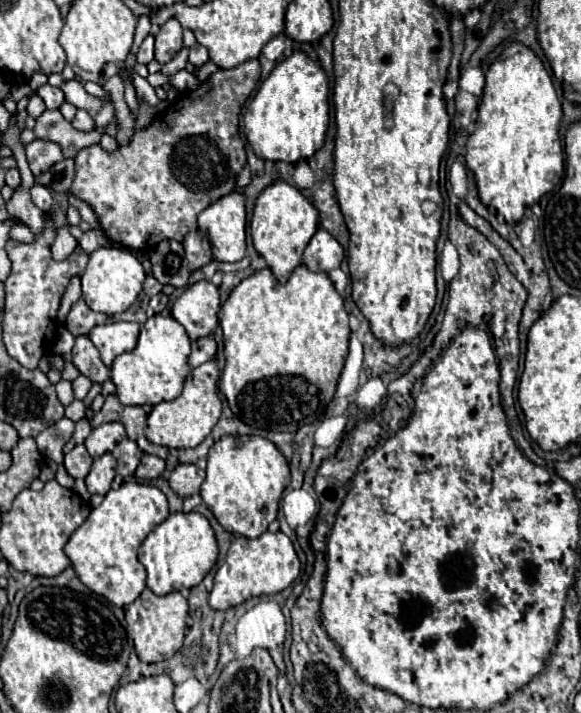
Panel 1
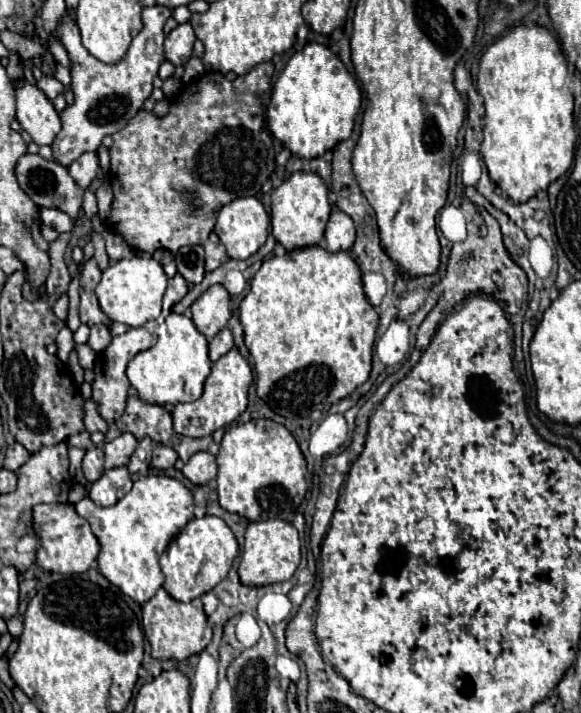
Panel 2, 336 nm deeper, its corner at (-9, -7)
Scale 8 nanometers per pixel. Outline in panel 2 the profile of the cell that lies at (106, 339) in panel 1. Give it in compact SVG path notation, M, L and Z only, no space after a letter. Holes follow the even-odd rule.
M130 328L126 334L122 336L114 336L112 342L108 344L108 348L104 348L104 352L98 354L98 364L102 366L102 374L94 374L94 382L92 382L92 400L96 402L98 414L108 422L116 422L126 408L126 398L128 398L128 388L130 382L126 378L126 366L128 362L142 350L148 350L156 344L154 336L146 330L146 328Z

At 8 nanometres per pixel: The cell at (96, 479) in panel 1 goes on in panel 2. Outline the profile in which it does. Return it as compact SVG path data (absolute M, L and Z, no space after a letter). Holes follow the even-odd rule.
M120 466L120 468L112 468L112 470L106 470L102 474L100 480L96 480L92 486L90 486L90 500L96 504L96 506L112 506L116 504L124 494L128 494L132 488L132 480L130 480L130 472L126 466Z

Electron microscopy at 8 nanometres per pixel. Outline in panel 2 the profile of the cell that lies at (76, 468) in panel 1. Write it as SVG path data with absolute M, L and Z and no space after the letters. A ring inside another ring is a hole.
M96 446L86 450L82 470L84 470L84 476L88 482L96 482L104 474L104 452Z

